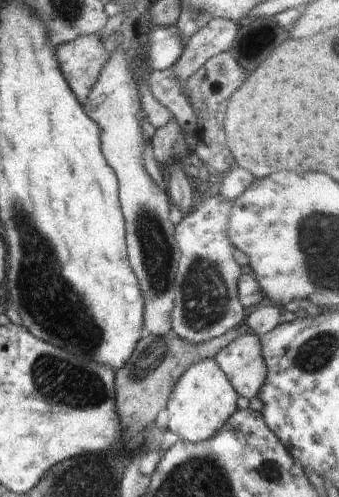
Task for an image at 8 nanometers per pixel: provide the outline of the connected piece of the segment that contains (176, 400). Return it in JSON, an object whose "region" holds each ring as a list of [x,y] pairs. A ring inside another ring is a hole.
{"region":[[[204,359],[198,361],[186,371],[182,371],[178,383],[174,385],[166,410],[168,411],[168,429],[174,439],[191,443],[208,440],[230,419],[230,415],[238,410],[238,395],[230,385],[224,371],[216,365],[216,361]]]}

